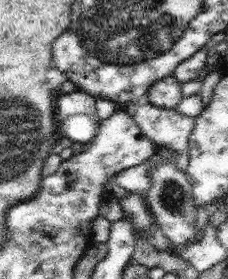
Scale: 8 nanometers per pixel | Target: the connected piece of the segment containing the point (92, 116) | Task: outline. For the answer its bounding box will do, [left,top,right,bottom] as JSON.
[55,92,99,146]

